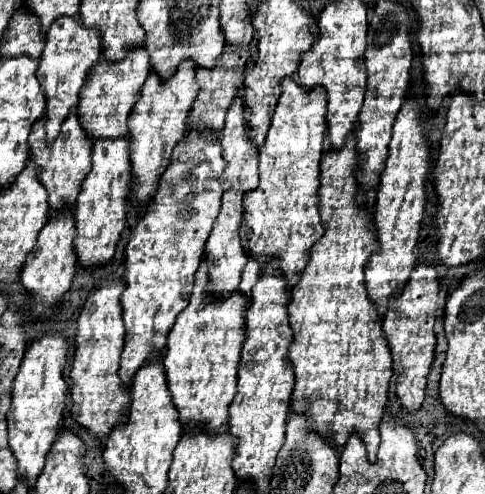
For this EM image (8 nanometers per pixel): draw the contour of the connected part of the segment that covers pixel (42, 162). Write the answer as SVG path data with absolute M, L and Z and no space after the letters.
M73 109L67 115L67 119L61 125L61 133L53 143L49 143L47 135L45 135L45 121L47 121L45 117L47 115L37 119L33 125L31 135L29 135L29 149L31 149L31 157L33 157L35 165L41 167L39 179L49 193L49 207L51 207L51 211L55 211L63 203L69 203L69 205L75 203L79 189L81 189L81 181L91 171L91 145L93 145L93 141L89 137L89 133L83 129L77 109Z

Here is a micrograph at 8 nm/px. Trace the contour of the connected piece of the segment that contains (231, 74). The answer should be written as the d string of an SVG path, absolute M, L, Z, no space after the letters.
M255 41L249 43L247 51L241 49L241 47L235 47L235 45L225 45L223 55L219 57L219 61L217 61L217 65L213 69L201 69L201 67L195 69L197 81L199 81L199 93L197 93L197 99L193 103L193 109L189 111L187 127L207 125L207 127L217 129L217 131L223 129L223 121L225 121L227 109L233 103L233 99L237 97L239 85L243 81L243 69L249 63L249 59L255 57L255 51L257 51L257 43Z

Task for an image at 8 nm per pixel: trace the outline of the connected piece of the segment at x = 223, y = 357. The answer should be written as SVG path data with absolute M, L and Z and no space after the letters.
M203 259L195 273L191 301L169 331L163 365L181 423L203 425L205 429L215 431L227 423L227 409L235 397L237 367L245 343L245 317L251 301L245 293L235 289L233 297L225 297L225 301L217 305L217 301L205 297L205 281L209 281L209 265L205 265Z

